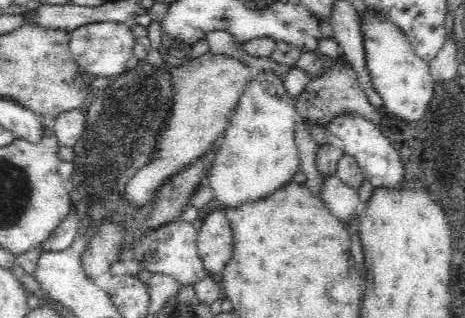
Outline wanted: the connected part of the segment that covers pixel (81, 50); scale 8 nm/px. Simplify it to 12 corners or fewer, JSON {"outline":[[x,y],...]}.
{"outline":[[130,22],[88,23],[71,32],[72,58],[94,78],[134,60]]}

